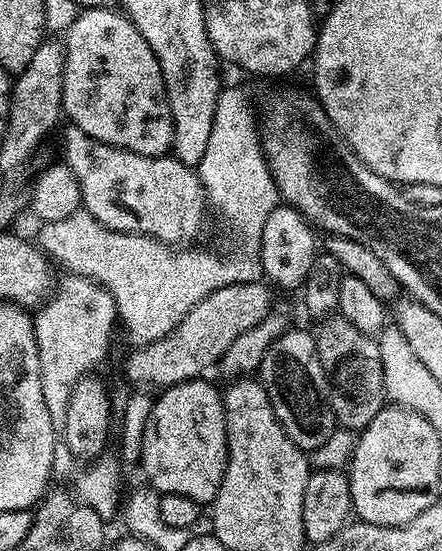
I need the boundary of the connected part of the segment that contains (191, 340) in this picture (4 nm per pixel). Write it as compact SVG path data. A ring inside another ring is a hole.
M254 282L223 286L207 294L203 302L195 302L195 306L187 310L183 322L175 325L172 332L155 342L132 349L134 352L125 360L126 378L137 390L164 390L185 380L204 377L205 371L220 361L222 354L229 349L231 342L235 342L235 338L239 338L239 334L243 334L243 330L259 326L259 322L274 311L273 296L268 290L264 283Z

